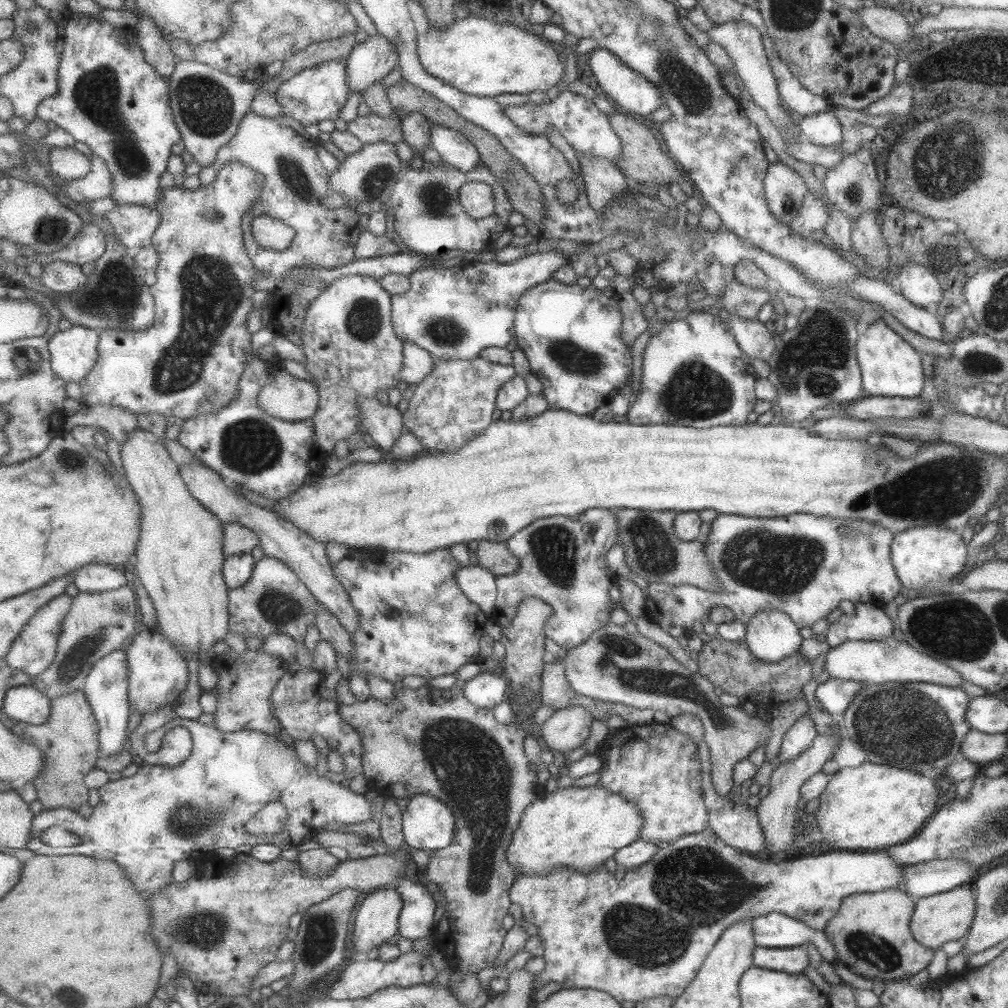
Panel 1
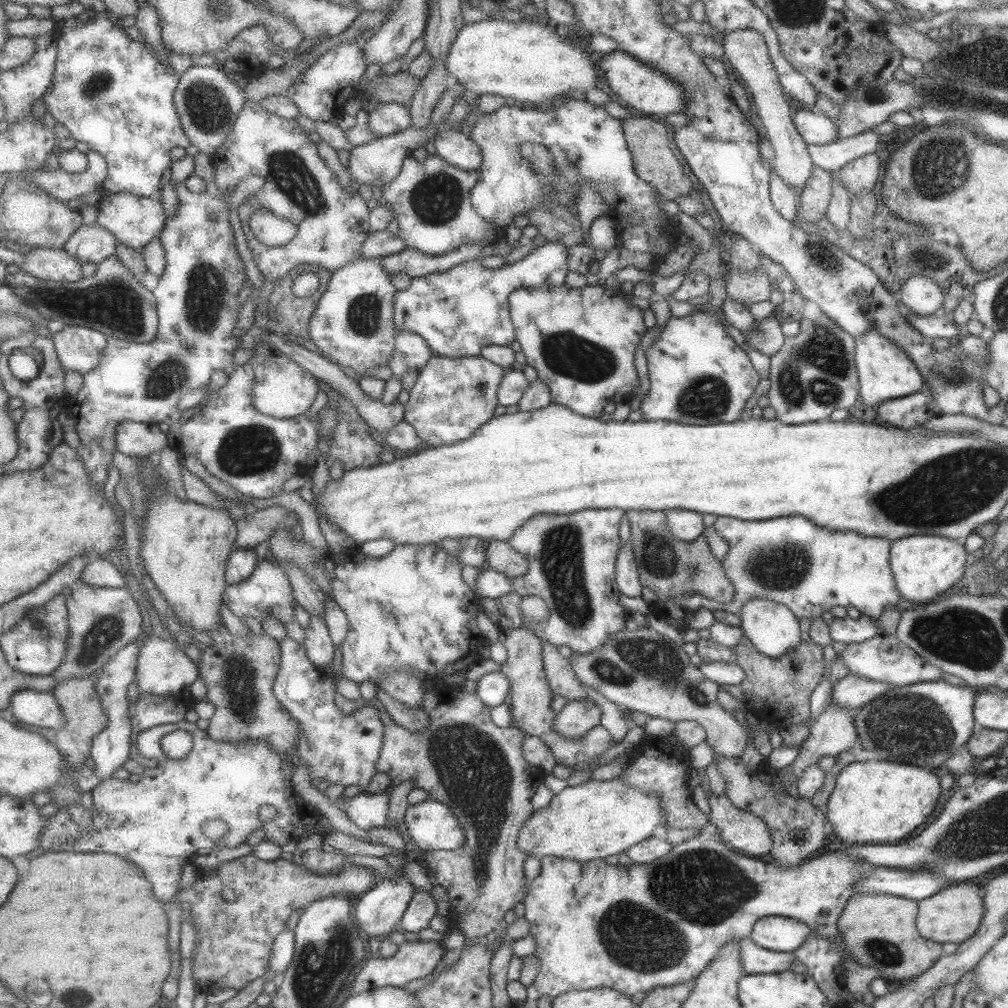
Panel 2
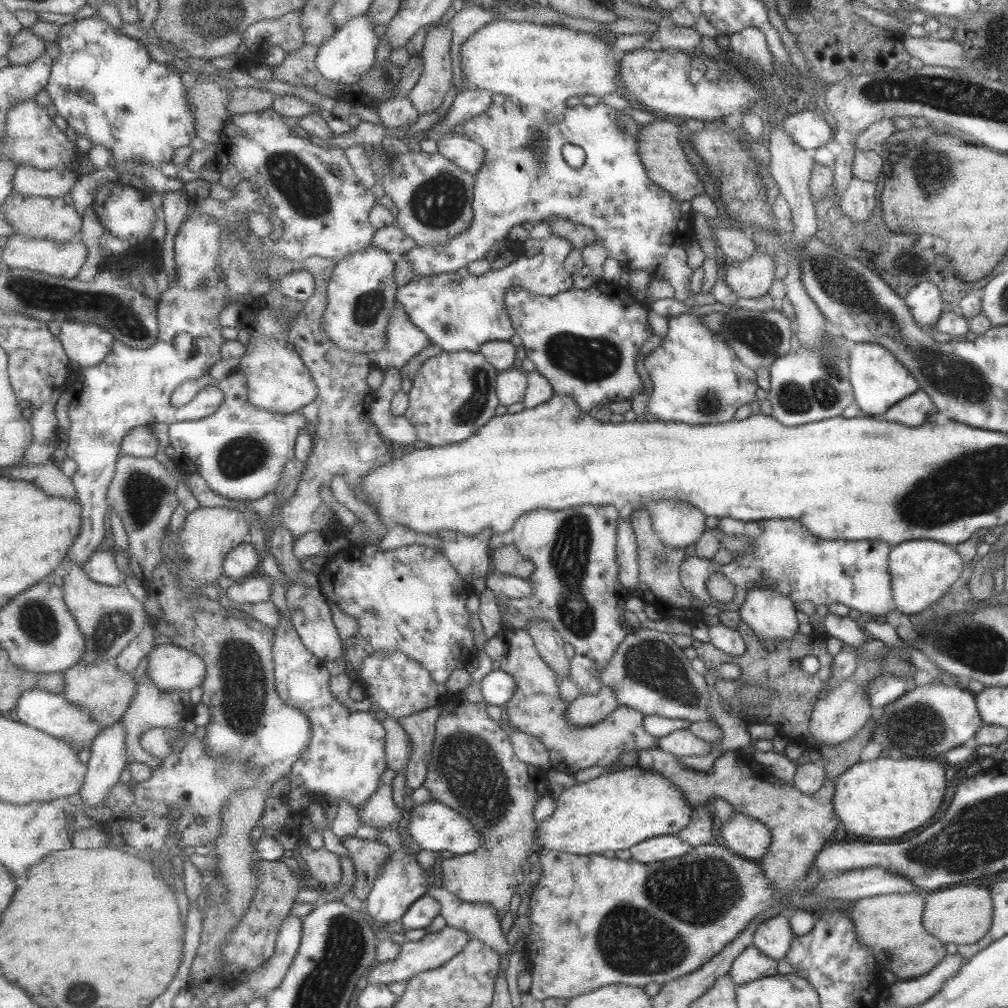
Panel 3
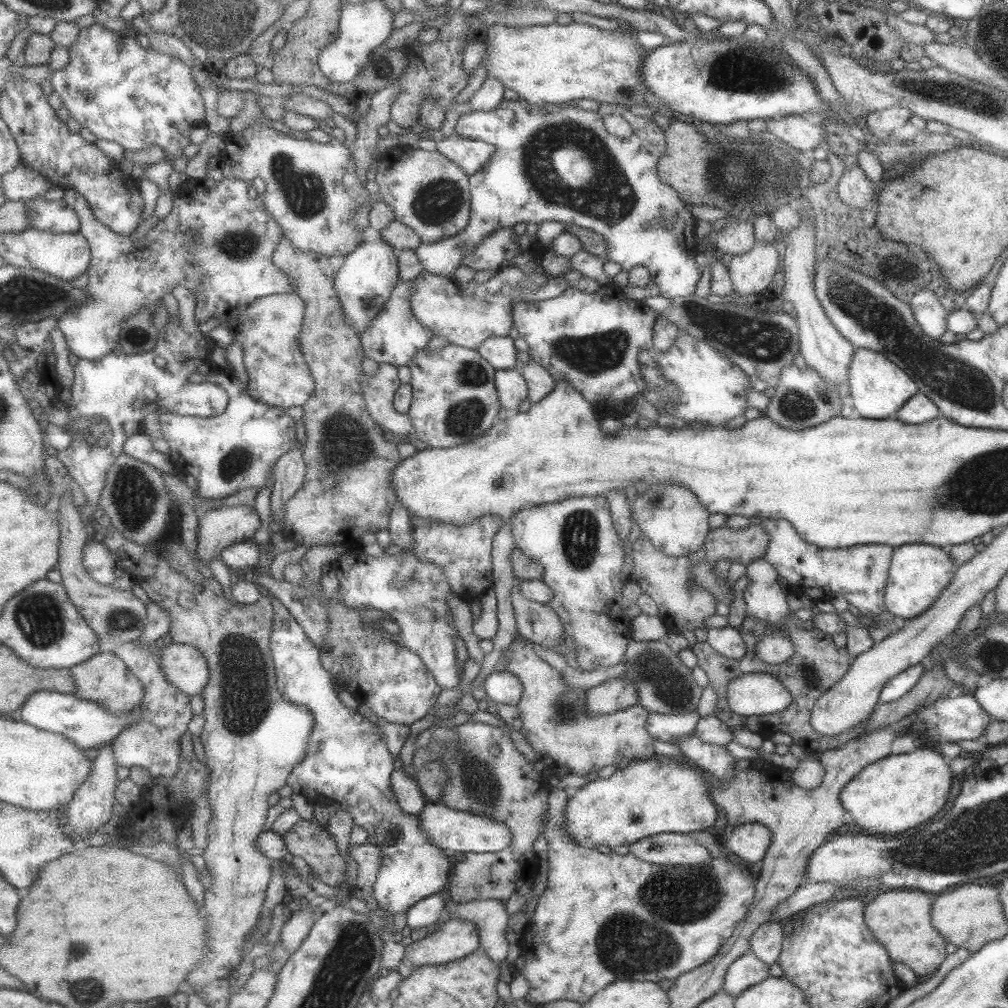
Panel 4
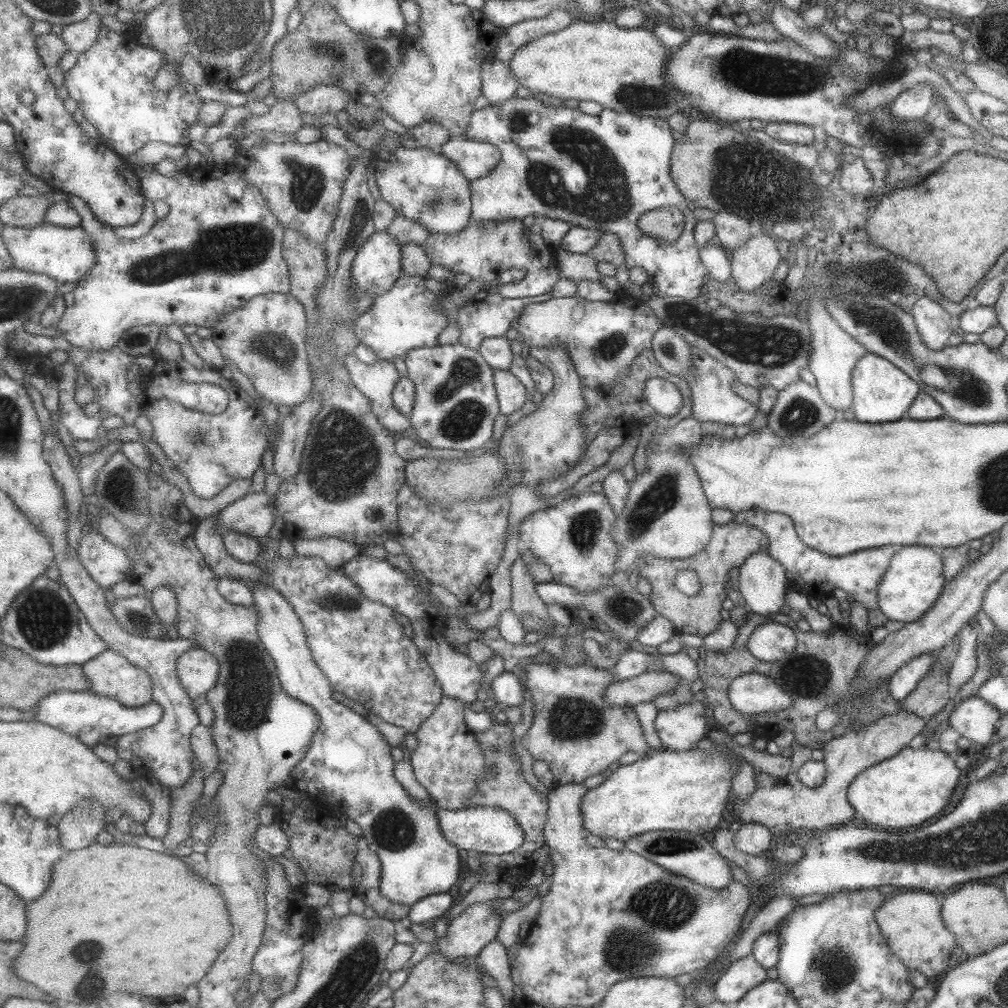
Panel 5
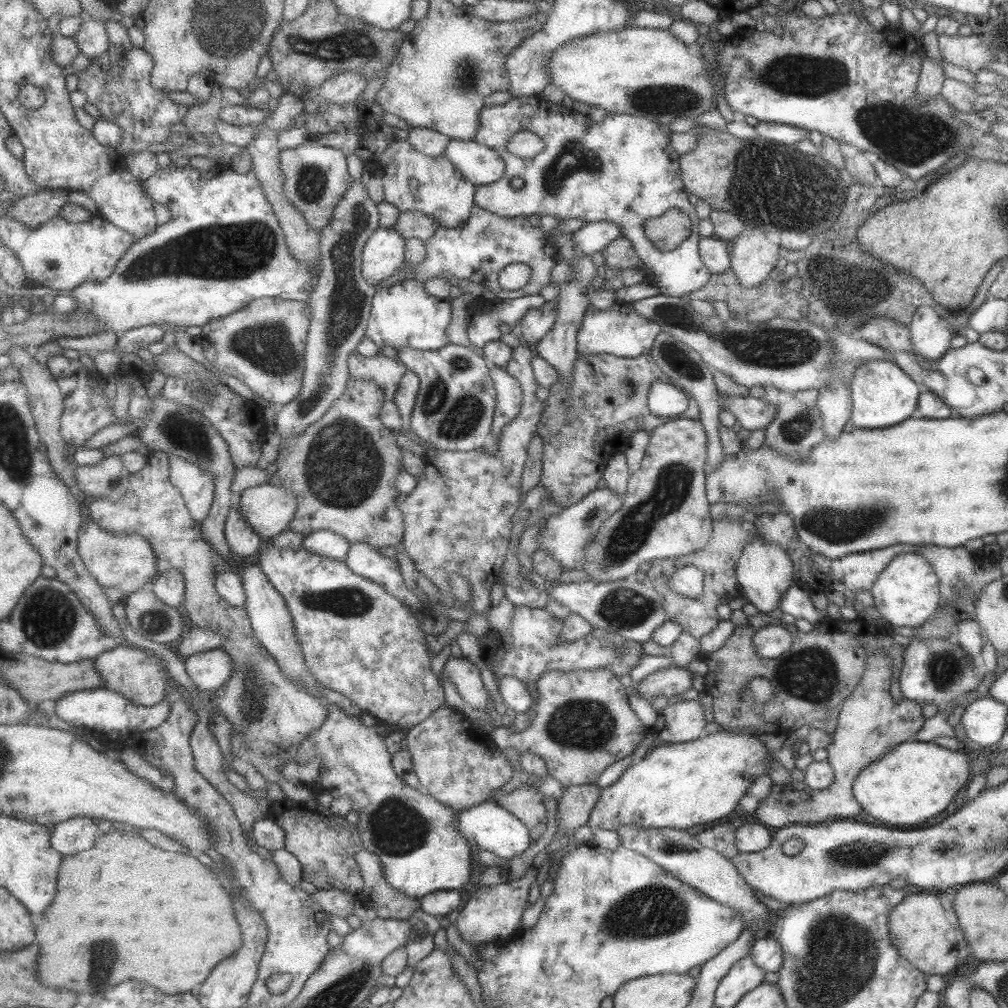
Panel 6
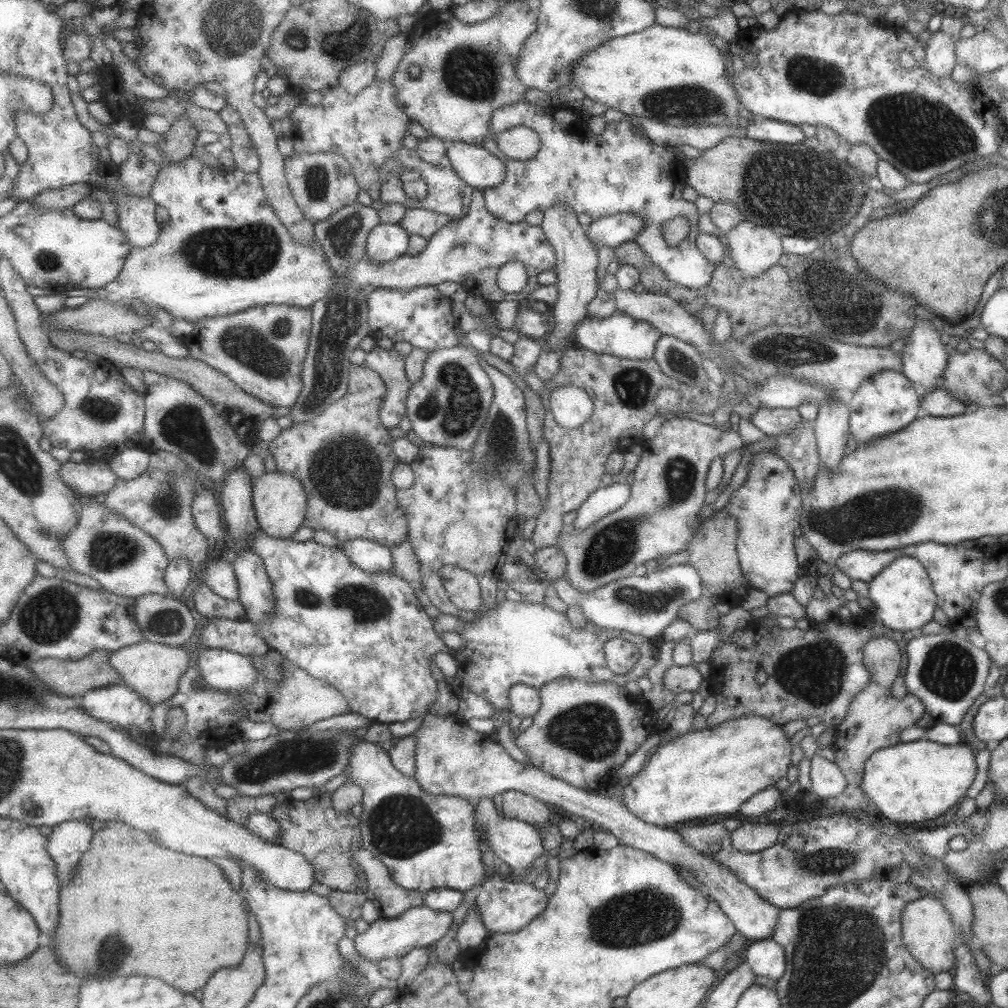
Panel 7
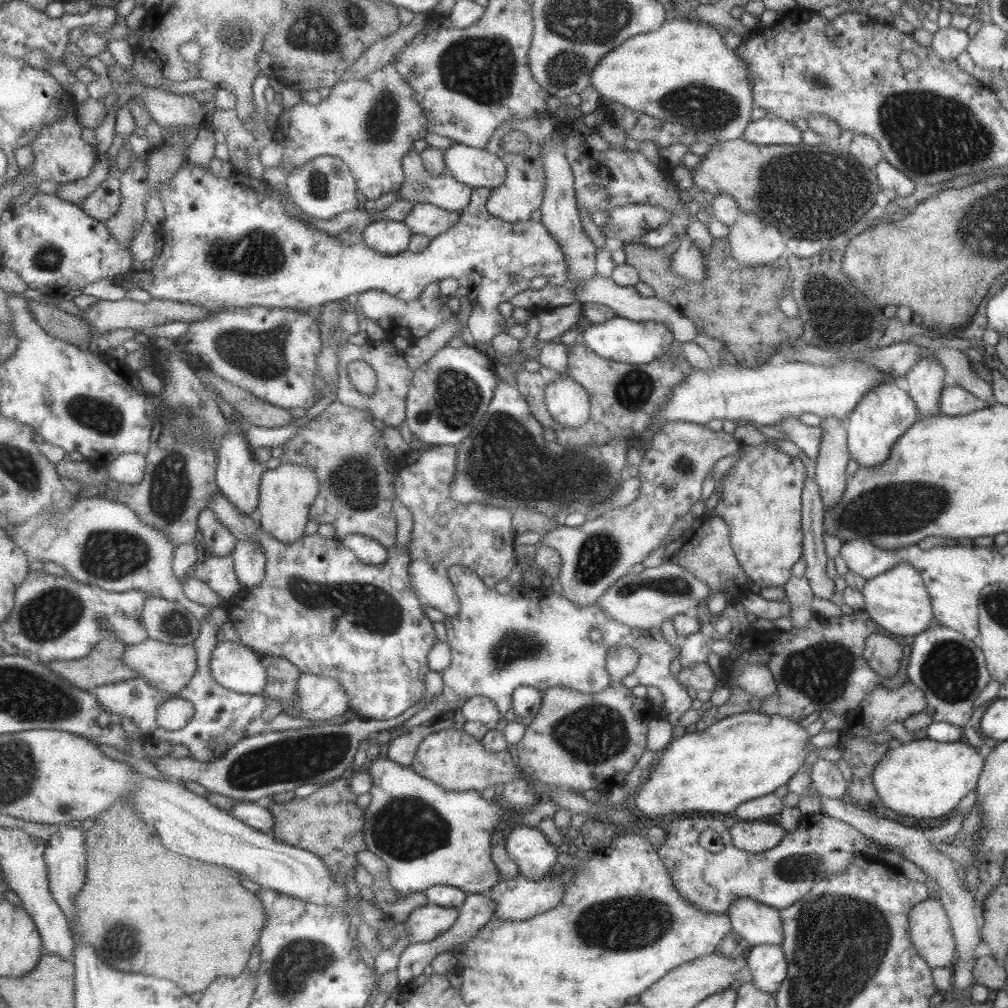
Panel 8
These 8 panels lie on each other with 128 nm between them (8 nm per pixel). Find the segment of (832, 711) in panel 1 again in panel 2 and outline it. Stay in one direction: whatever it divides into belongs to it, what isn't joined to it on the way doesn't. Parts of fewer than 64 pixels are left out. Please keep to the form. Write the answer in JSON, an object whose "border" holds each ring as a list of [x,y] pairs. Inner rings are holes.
{"border":[[[847,674],[832,684],[831,702],[854,711],[872,698],[883,696],[889,689],[891,685],[887,682],[873,682],[868,678]]]}

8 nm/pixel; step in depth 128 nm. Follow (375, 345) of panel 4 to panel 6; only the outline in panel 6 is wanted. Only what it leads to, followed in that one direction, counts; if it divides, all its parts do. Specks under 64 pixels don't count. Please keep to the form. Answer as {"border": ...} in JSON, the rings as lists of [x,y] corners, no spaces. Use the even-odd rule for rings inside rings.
{"border":[[[402,280],[388,288],[378,288],[374,296],[372,318],[366,336],[380,348],[391,346],[398,350],[411,345],[419,350],[439,350],[451,344],[448,328],[452,325],[452,303],[450,298],[439,298],[425,291],[423,281]]]}

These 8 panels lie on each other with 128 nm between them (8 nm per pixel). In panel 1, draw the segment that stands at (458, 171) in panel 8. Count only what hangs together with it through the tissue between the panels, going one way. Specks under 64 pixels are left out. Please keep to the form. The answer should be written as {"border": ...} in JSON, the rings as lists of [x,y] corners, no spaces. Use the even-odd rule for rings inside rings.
{"border":[[[433,122],[432,141],[433,149],[451,167],[469,173],[483,164],[477,147],[459,130]]]}

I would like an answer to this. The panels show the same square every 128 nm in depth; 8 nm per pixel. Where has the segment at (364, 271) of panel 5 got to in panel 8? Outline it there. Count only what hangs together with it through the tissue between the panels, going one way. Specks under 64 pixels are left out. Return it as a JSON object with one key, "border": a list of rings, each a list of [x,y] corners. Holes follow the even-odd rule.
{"border":[[[381,219],[366,228],[364,241],[368,248],[381,254],[396,256],[409,251],[413,235],[405,221]]]}

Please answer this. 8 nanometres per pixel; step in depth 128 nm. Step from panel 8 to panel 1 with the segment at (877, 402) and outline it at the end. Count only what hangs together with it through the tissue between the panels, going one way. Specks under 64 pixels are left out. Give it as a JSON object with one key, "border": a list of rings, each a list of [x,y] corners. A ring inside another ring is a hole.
{"border":[[[881,319],[869,323],[865,332],[858,335],[856,359],[865,395],[899,398],[921,397],[923,386],[921,354],[917,353]]]}

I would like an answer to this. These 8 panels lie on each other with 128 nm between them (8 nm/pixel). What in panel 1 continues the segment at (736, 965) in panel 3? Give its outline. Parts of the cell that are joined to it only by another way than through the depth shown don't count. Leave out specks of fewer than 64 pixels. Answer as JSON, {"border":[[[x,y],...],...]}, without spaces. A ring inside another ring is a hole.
{"border":[[[804,945],[787,948],[756,946],[753,949],[752,965],[787,974],[799,974],[807,968],[809,961]]]}

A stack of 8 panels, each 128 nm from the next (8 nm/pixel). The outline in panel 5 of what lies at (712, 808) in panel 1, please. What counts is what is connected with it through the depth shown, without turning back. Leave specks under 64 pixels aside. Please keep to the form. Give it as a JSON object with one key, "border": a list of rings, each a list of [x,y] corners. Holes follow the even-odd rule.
{"border":[[[744,823],[733,835],[733,844],[739,852],[759,856],[773,844],[768,828],[757,823]]]}

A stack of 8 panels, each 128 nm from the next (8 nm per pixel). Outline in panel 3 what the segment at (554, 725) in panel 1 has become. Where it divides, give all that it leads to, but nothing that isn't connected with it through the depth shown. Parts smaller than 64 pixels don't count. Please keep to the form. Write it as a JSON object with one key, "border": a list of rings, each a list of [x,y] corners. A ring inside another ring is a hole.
{"border":[[[602,686],[597,694],[583,694],[569,705],[567,720],[571,725],[585,727],[595,725],[619,706],[614,690]]]}

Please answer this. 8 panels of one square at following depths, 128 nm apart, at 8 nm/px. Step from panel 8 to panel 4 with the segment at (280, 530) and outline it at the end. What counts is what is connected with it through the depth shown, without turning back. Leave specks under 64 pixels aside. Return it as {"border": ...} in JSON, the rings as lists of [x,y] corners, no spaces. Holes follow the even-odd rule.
{"border":[[[223,504],[219,509],[211,509],[200,517],[196,554],[202,562],[210,565],[212,560],[220,558],[221,553],[228,546],[252,539],[253,534],[259,530],[259,526],[261,526],[261,520],[259,520],[259,514],[253,506]]]}

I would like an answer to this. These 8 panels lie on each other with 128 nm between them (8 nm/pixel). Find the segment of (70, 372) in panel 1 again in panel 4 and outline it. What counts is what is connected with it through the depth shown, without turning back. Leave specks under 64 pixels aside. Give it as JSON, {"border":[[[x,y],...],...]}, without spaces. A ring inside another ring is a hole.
{"border":[[[226,177],[220,182],[211,178],[187,180],[187,183],[174,191],[171,213],[159,219],[147,235],[135,241],[113,232],[112,227],[101,222],[84,194],[72,188],[64,190],[63,198],[80,214],[80,232],[85,235],[92,248],[92,261],[88,270],[90,286],[85,288],[91,301],[88,300],[84,306],[63,314],[58,324],[69,351],[78,359],[97,360],[113,352],[120,344],[123,321],[141,307],[151,307],[154,314],[156,302],[166,292],[173,292],[177,284],[184,285],[195,294],[196,322],[217,318],[222,320],[222,325],[225,325],[223,319],[236,319],[250,304],[264,296],[296,292],[292,278],[285,271],[279,270],[274,262],[276,249],[286,238],[283,227],[268,211],[263,195],[254,195],[253,187],[245,180]]]}

